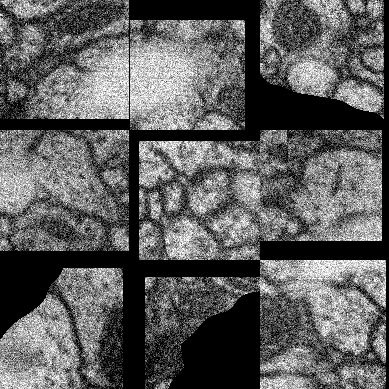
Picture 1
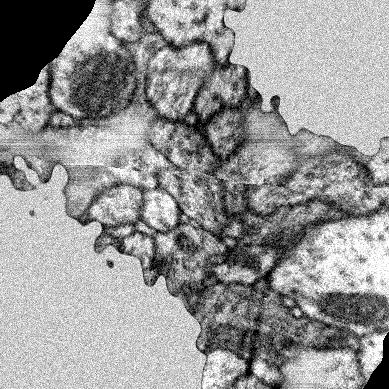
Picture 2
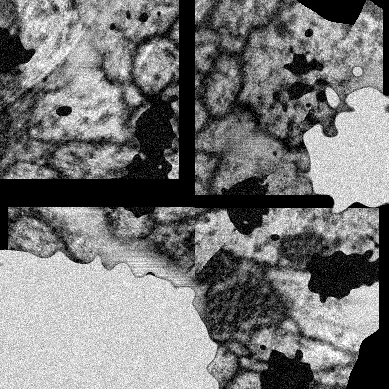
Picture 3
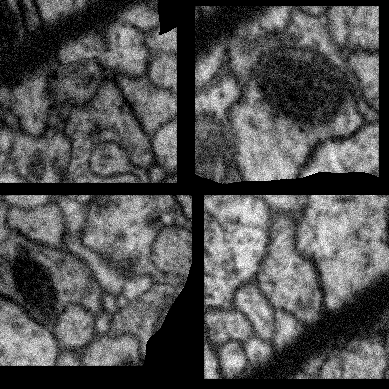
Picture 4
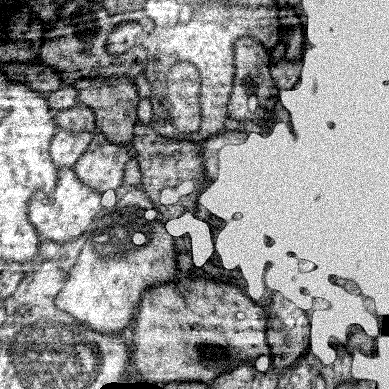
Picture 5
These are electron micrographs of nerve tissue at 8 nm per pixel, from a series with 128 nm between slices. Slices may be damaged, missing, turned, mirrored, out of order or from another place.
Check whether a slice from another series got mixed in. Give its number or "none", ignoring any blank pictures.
none

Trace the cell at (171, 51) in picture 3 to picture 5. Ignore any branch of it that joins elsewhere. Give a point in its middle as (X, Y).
(102, 168)

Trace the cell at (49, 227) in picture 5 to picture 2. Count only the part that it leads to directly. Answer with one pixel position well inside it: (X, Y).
(175, 80)

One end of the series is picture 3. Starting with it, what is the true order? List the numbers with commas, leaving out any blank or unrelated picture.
3, 4, 2, 1, 5

